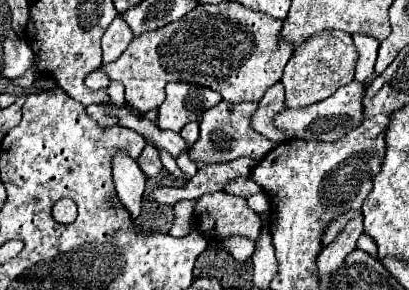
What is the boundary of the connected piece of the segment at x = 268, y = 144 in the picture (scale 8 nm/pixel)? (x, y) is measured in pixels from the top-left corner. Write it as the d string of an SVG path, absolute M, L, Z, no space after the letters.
M219 102L217 106L205 110L205 114L201 116L201 136L199 140L193 144L193 148L189 150L189 158L193 162L197 162L197 166L203 164L211 164L211 162L229 162L241 156L251 156L251 158L263 158L269 150L273 150L273 142L267 140L265 136L257 134L251 124L249 118L251 114L257 110L257 102L239 102L239 104L231 104L231 102Z

